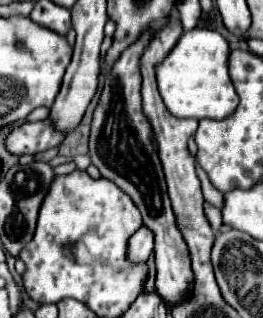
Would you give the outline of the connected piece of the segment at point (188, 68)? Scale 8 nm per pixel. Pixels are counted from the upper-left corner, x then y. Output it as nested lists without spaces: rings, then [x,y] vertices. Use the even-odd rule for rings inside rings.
[[[196,26],[194,30],[184,32],[174,50],[166,56],[166,60],[156,66],[158,90],[170,114],[174,114],[176,118],[196,120],[228,118],[238,106],[238,94],[228,74],[228,56],[230,46],[216,30]]]

